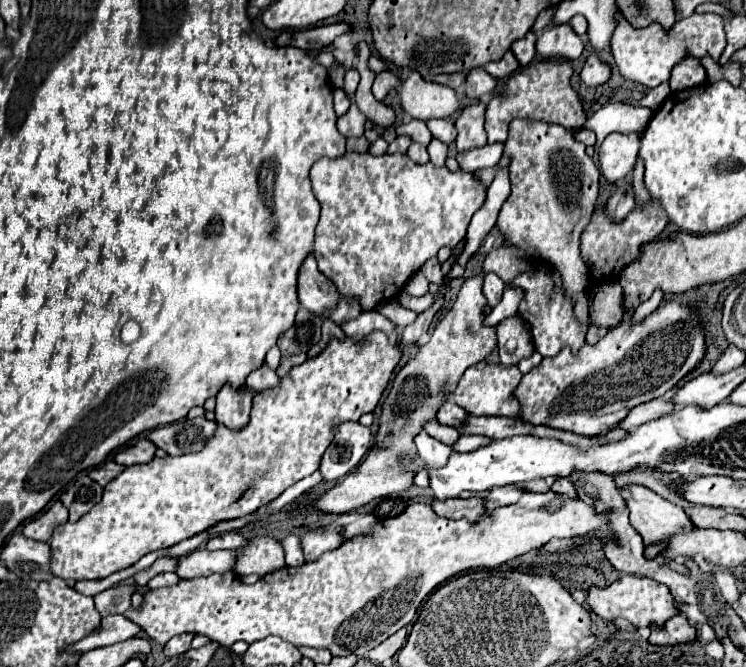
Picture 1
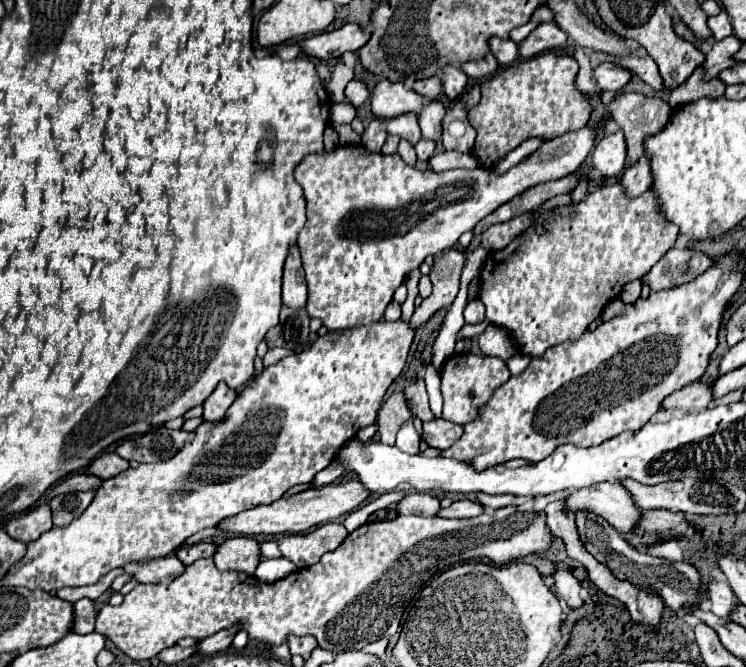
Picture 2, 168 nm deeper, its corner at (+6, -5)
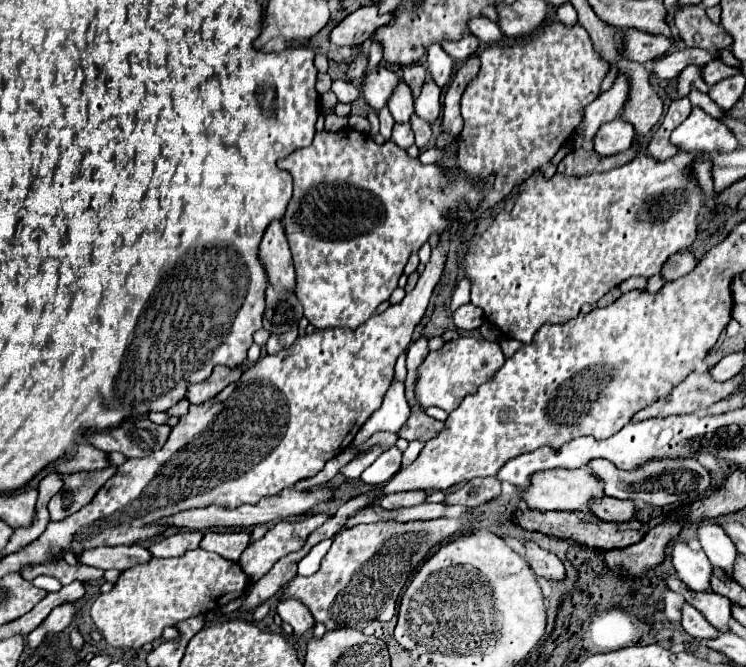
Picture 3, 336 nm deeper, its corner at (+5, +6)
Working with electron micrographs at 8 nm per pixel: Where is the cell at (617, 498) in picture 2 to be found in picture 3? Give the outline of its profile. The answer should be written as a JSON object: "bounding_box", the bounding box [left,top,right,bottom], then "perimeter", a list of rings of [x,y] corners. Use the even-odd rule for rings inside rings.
{"bounding_box":[521,468,603,512],"perimeter":[[[555,468],[555,470],[535,472],[531,476],[529,486],[523,490],[521,500],[527,504],[529,510],[549,512],[549,510],[585,510],[585,504],[589,504],[589,500],[597,500],[597,496],[603,496],[601,480],[597,480],[585,468],[577,470]]]}

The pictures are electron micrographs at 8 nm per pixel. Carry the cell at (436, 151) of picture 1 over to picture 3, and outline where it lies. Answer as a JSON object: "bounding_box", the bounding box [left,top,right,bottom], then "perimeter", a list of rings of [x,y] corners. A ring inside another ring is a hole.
{"bounding_box":[411,114,431,148],"perimeter":[[[413,114],[411,116],[411,128],[415,132],[415,144],[419,148],[425,148],[429,144],[429,140],[431,140],[431,126],[429,126],[429,122],[425,122],[417,114]]]}

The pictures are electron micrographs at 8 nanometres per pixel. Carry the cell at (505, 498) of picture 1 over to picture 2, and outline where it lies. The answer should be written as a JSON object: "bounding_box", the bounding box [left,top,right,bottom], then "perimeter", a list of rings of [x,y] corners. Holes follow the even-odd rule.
{"bounding_box":[440,499,484,519],"perimeter":[[[458,499],[454,501],[448,509],[440,511],[440,517],[452,517],[452,519],[462,519],[462,517],[478,517],[484,513],[484,505],[472,499]]]}

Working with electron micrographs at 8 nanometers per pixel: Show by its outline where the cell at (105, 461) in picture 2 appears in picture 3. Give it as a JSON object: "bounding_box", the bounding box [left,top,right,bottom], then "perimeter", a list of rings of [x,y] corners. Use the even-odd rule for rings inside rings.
{"bounding_box":[55,442,109,472],"perimeter":[[[83,442],[75,448],[71,460],[65,460],[65,462],[59,462],[55,466],[55,472],[83,472],[83,470],[101,470],[109,466],[107,464],[107,458],[105,458],[105,452],[93,448],[91,444]]]}

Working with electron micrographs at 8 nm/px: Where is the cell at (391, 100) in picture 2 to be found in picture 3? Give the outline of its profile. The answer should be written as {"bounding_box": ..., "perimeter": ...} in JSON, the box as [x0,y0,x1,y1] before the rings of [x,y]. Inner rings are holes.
{"bounding_box":[361,66,399,110],"perimeter":[[[377,66],[371,72],[367,72],[363,76],[363,82],[361,82],[365,102],[373,110],[381,110],[387,104],[393,88],[397,86],[397,80],[399,78],[385,66]]]}

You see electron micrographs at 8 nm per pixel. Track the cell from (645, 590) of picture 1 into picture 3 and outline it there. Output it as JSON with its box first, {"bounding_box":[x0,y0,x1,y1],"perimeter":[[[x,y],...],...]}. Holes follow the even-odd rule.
{"bounding_box":[523,542,565,580],"perimeter":[[[525,542],[523,548],[525,548],[523,558],[527,560],[527,564],[531,566],[531,570],[537,576],[543,576],[543,578],[549,578],[549,580],[561,580],[565,576],[565,568],[553,552],[547,552],[533,542]]]}

